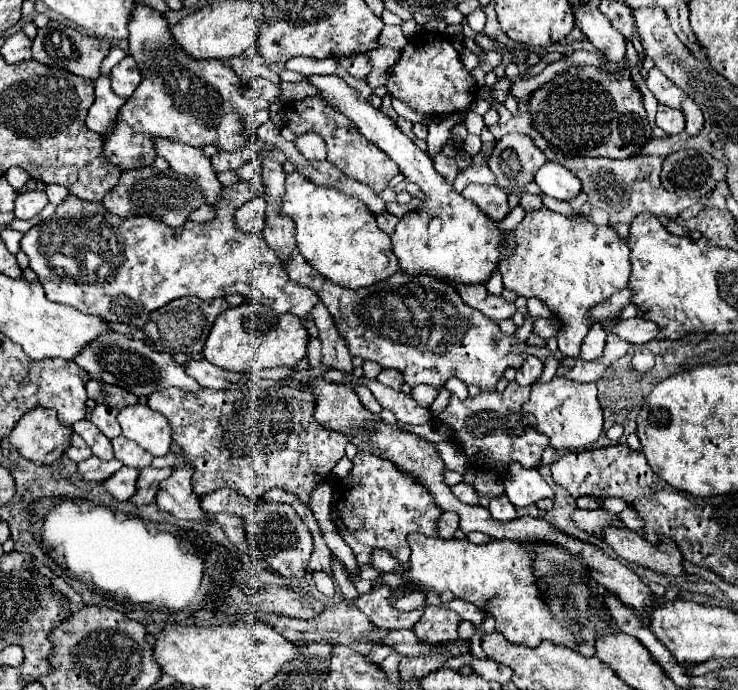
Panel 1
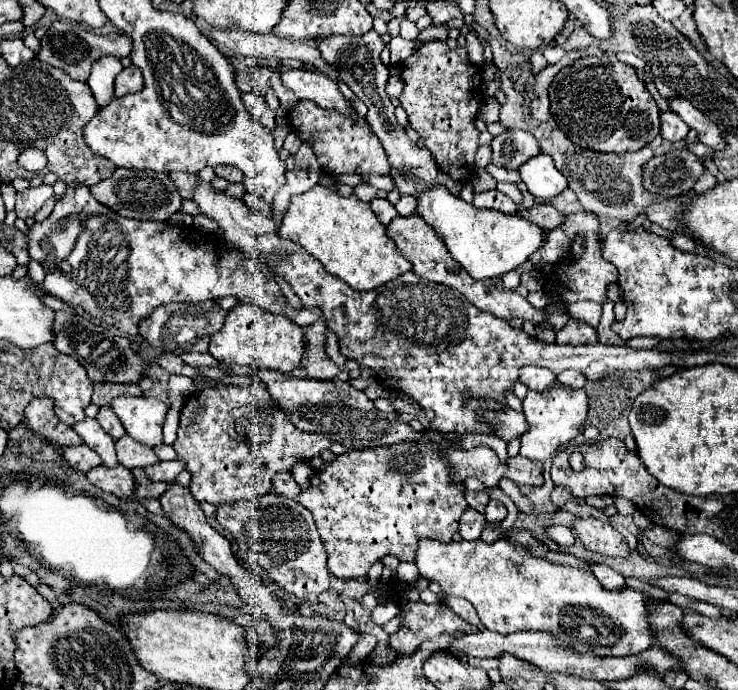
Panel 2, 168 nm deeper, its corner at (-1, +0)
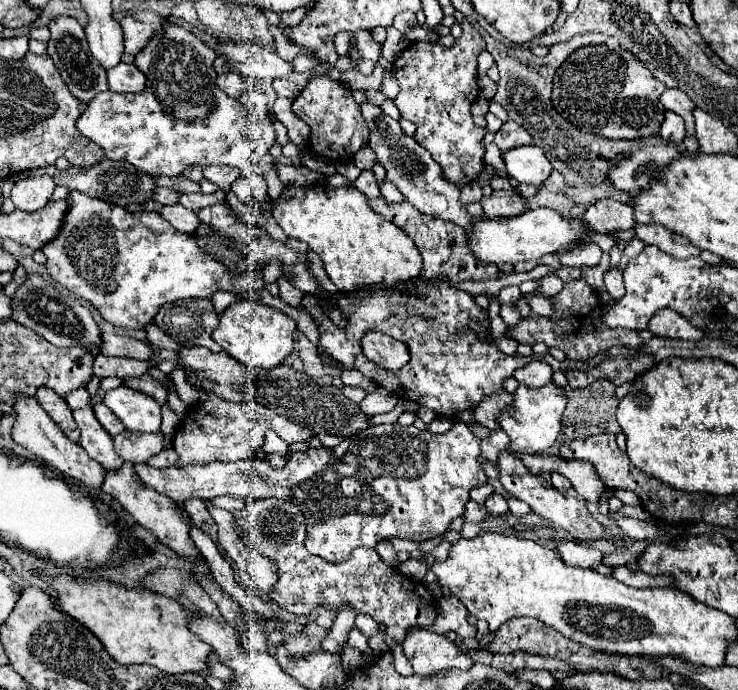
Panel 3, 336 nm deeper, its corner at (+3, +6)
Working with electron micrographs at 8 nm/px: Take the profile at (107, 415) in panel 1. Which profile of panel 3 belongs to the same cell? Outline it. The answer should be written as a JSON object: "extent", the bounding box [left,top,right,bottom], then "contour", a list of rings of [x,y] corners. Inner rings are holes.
{"extent":[92,402,124,436],"contour":[[[98,402],[98,404],[94,404],[92,406],[92,410],[94,410],[94,414],[96,414],[96,418],[98,418],[98,422],[104,426],[104,430],[110,434],[110,436],[116,436],[116,434],[120,434],[122,430],[124,430],[124,424],[106,408],[106,404],[104,402]]]}

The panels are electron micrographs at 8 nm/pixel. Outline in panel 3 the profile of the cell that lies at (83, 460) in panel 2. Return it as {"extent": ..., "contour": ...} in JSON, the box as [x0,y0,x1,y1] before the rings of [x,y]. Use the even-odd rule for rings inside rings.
{"extent":[12,396,104,490],"contour":[[[20,396],[20,400],[14,402],[14,412],[16,412],[16,424],[12,428],[14,442],[28,448],[36,458],[40,458],[44,464],[56,468],[62,476],[76,478],[76,480],[100,490],[100,484],[104,480],[104,468],[96,460],[88,458],[88,454],[84,452],[84,448],[78,442],[72,442],[70,438],[64,436],[60,426],[40,408],[40,404],[36,402],[34,396],[32,398]]]}

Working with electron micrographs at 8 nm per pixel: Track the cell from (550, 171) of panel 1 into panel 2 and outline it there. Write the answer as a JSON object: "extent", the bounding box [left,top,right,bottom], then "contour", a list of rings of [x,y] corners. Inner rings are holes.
{"extent":[518,154,568,200],"contour":[[[538,154],[532,160],[526,160],[518,168],[518,174],[534,198],[550,200],[568,186],[562,172],[556,170],[552,158],[546,154]]]}

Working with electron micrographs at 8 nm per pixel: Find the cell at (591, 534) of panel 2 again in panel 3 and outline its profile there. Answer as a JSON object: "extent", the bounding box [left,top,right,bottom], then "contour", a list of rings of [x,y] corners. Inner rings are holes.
{"extent":[498,452,606,544],"contour":[[[504,452],[500,454],[500,462],[498,462],[498,468],[500,468],[500,482],[502,486],[518,500],[526,502],[538,516],[542,516],[544,520],[548,520],[550,524],[554,524],[556,528],[564,528],[572,538],[584,542],[584,544],[594,544],[596,540],[602,540],[606,538],[606,528],[588,512],[586,504],[578,498],[572,498],[572,496],[564,496],[560,494],[548,480],[544,480],[542,476],[534,476],[530,474],[530,470],[520,462],[520,458],[516,458],[514,454],[510,452]]]}

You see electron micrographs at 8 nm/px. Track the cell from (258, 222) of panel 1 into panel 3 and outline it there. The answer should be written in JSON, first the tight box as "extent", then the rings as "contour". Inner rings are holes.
{"extent":[232,176,266,206],"contour":[[[240,176],[232,184],[232,192],[238,196],[242,204],[254,206],[266,198],[266,182],[260,176]]]}

